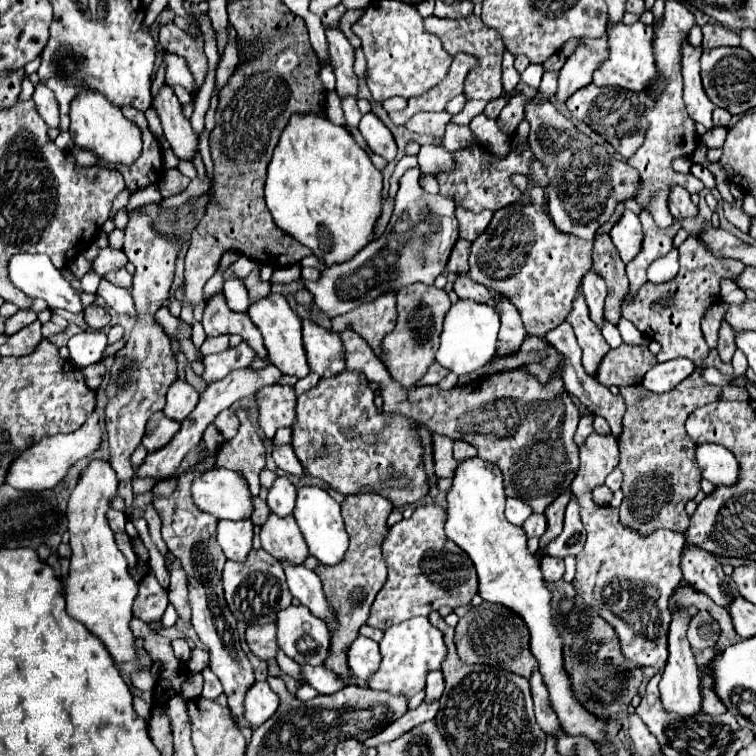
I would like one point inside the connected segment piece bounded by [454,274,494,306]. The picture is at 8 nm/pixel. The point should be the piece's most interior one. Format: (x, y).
(464, 286)

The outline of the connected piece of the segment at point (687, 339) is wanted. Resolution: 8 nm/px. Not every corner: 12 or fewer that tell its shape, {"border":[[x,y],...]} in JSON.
{"border":[[688,236],[680,272],[624,308],[658,362],[706,358],[700,320],[744,264]]}

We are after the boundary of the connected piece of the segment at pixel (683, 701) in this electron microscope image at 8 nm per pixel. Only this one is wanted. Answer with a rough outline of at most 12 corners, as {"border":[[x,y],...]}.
{"border":[[688,614],[672,616],[660,680],[666,712],[694,716],[700,670],[686,640]]}

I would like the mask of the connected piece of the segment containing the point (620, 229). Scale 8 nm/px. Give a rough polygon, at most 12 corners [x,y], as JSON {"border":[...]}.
{"border":[[626,210],[610,238],[624,262],[638,254],[644,238],[638,216]]}

